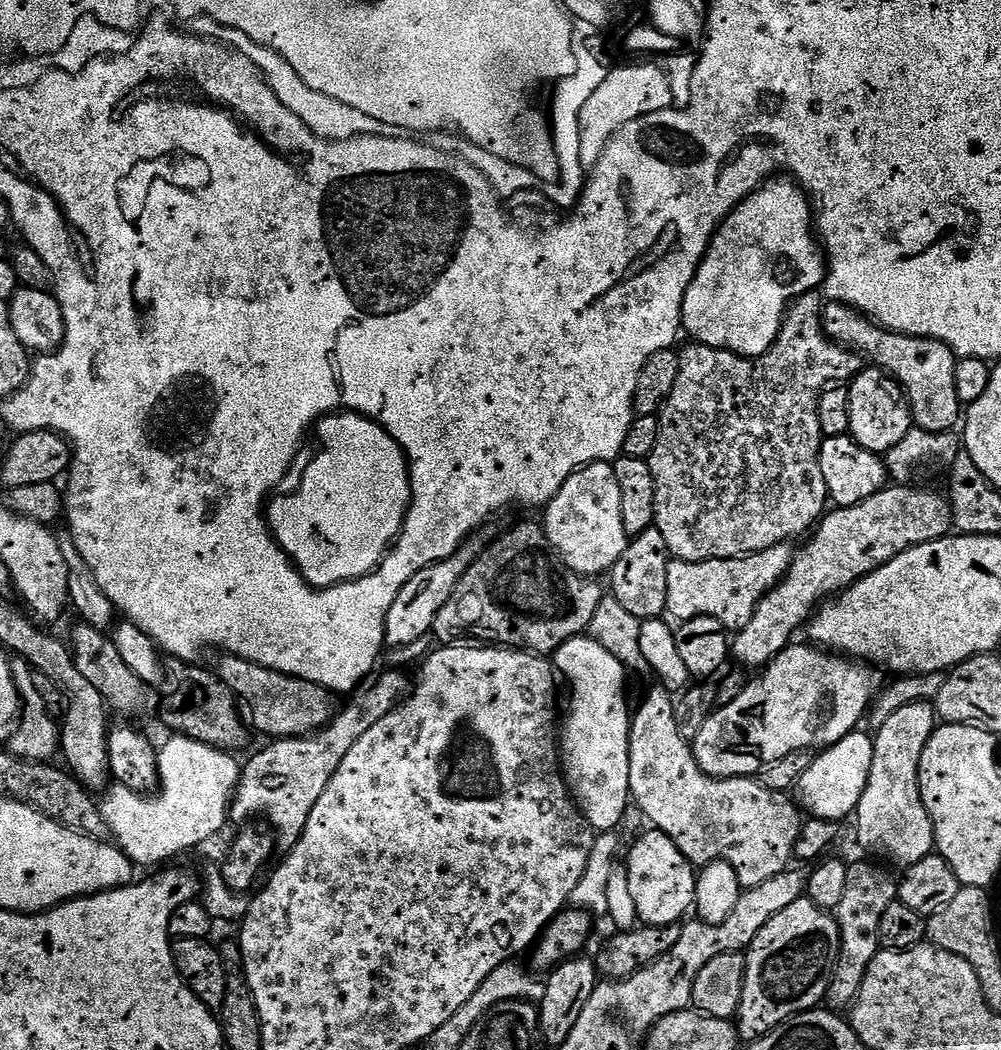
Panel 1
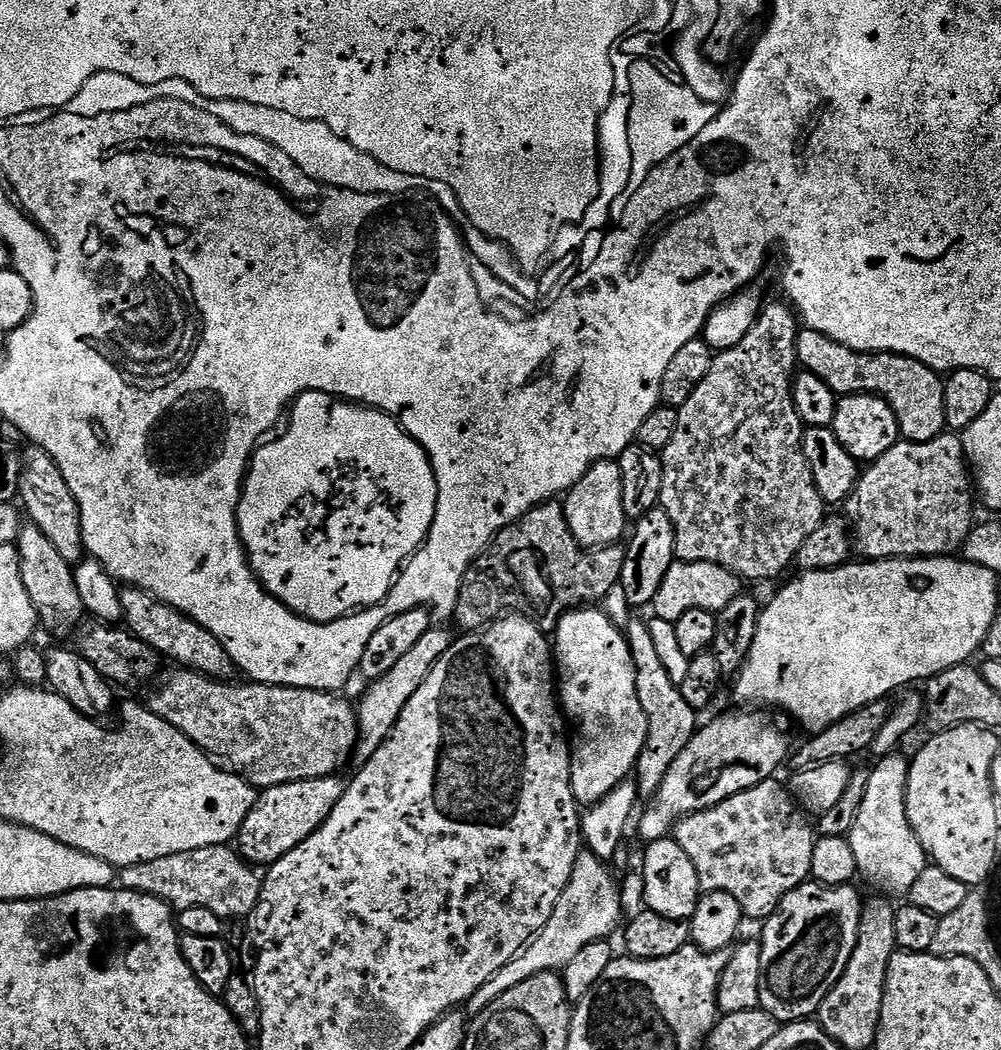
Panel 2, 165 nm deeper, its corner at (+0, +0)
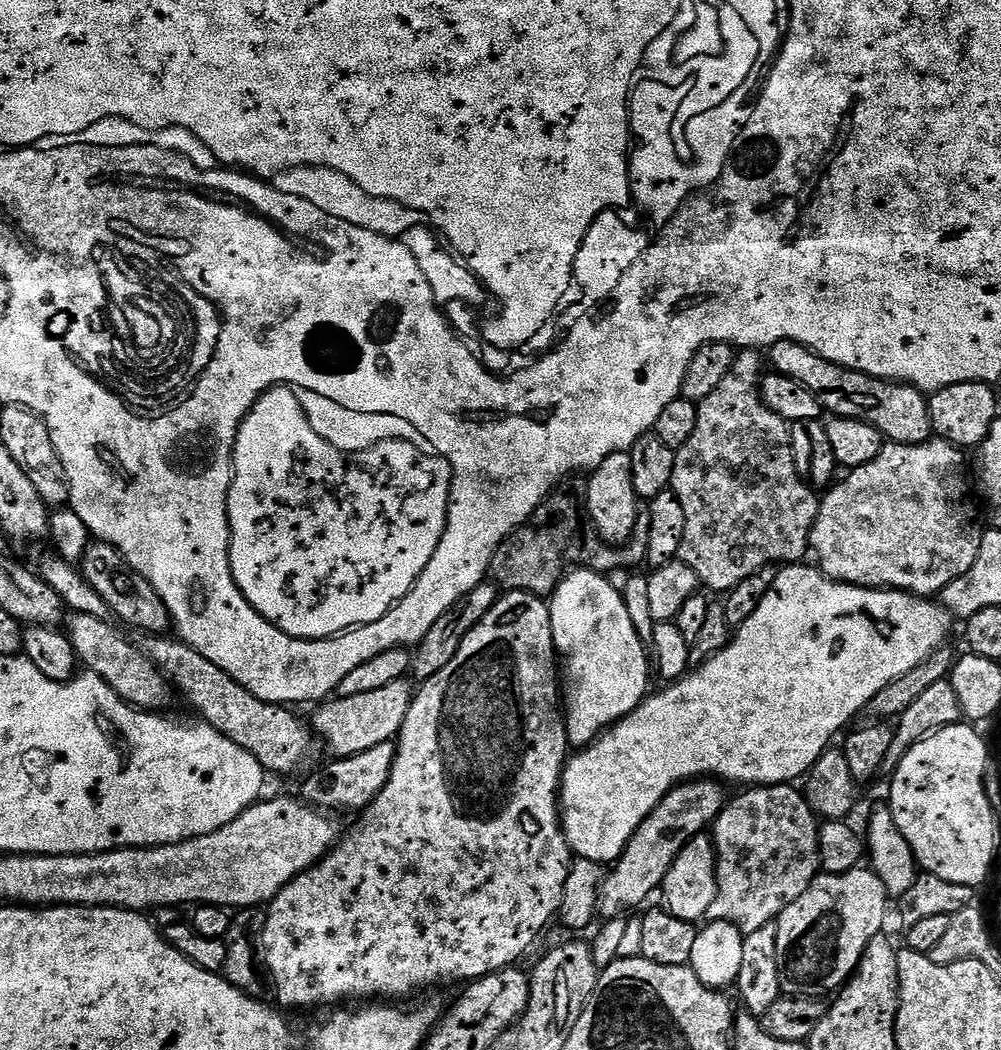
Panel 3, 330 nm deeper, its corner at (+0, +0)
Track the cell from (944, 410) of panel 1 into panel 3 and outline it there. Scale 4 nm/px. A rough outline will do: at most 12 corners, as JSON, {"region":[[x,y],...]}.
{"region":[[793,340],[766,360],[833,417],[885,441],[933,439],[929,397],[838,366]]}

